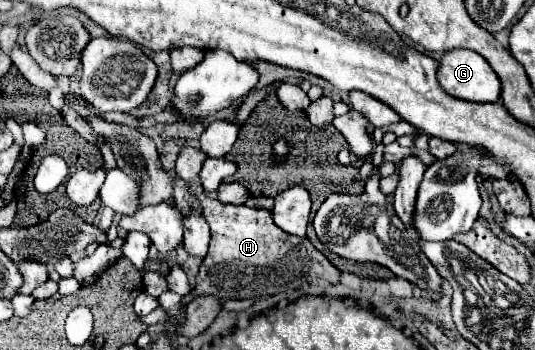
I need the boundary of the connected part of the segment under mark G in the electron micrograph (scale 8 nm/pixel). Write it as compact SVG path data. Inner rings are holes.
M450 50L440 60L440 86L462 100L498 102L500 80L492 66L472 50Z

